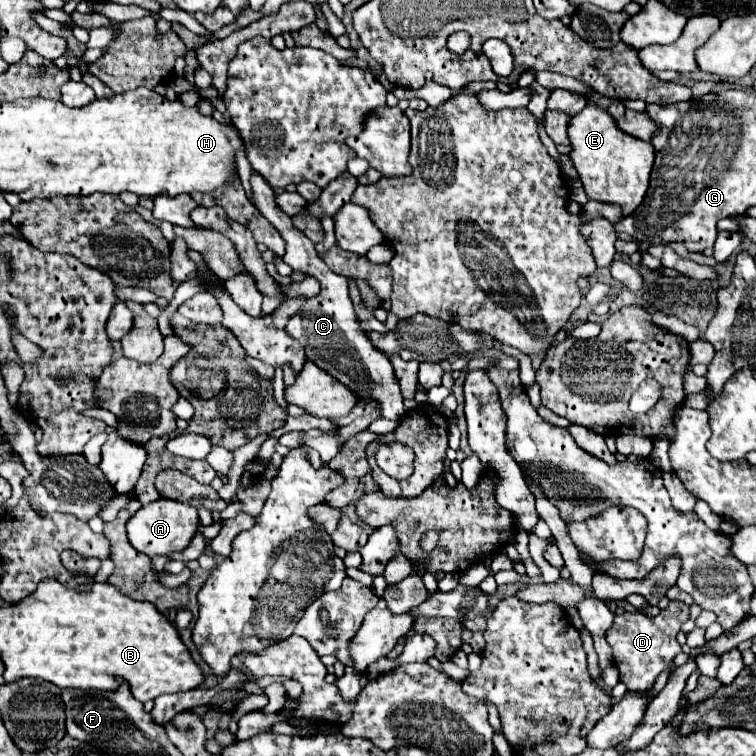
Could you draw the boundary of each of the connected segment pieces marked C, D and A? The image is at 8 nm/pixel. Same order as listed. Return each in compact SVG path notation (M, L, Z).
M251 174L251 192L253 192L251 202L279 230L279 234L287 242L287 252L283 260L293 270L299 270L305 276L313 276L321 284L321 294L307 300L299 308L299 312L293 318L289 318L287 334L291 338L297 338L305 346L307 360L315 362L321 370L337 378L341 384L349 386L361 400L369 400L369 398L379 400L383 404L383 410L381 410L383 418L389 418L389 420L401 418L405 414L405 408L403 408L403 396L399 392L399 380L393 374L393 366L389 358L381 354L381 350L377 350L373 342L369 342L367 332L363 330L363 326L359 324L355 316L355 310L349 298L349 278L339 276L325 266L325 262L317 256L313 242L293 226L287 214L281 214L281 208L275 202L275 192L265 182L265 178L261 178L261 174Z
M669 602L655 618L647 618L637 612L623 612L615 616L613 626L607 632L607 642L613 648L613 660L619 668L621 682L629 690L649 690L655 678L671 666L671 660L681 652L677 634L681 624L689 618L689 606L683 602Z
M159 498L151 504L141 506L127 522L127 536L131 546L147 556L159 556L159 554L169 556L171 552L183 550L191 542L191 538L197 534L197 530L199 530L197 508L177 500L169 500L169 498Z

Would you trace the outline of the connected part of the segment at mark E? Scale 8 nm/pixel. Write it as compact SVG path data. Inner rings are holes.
M589 102L581 114L575 114L569 122L569 140L571 140L571 160L575 170L581 176L587 198L617 204L623 216L629 216L645 198L649 188L649 174L653 168L653 146L651 142L633 138L621 130L617 130L615 120Z

